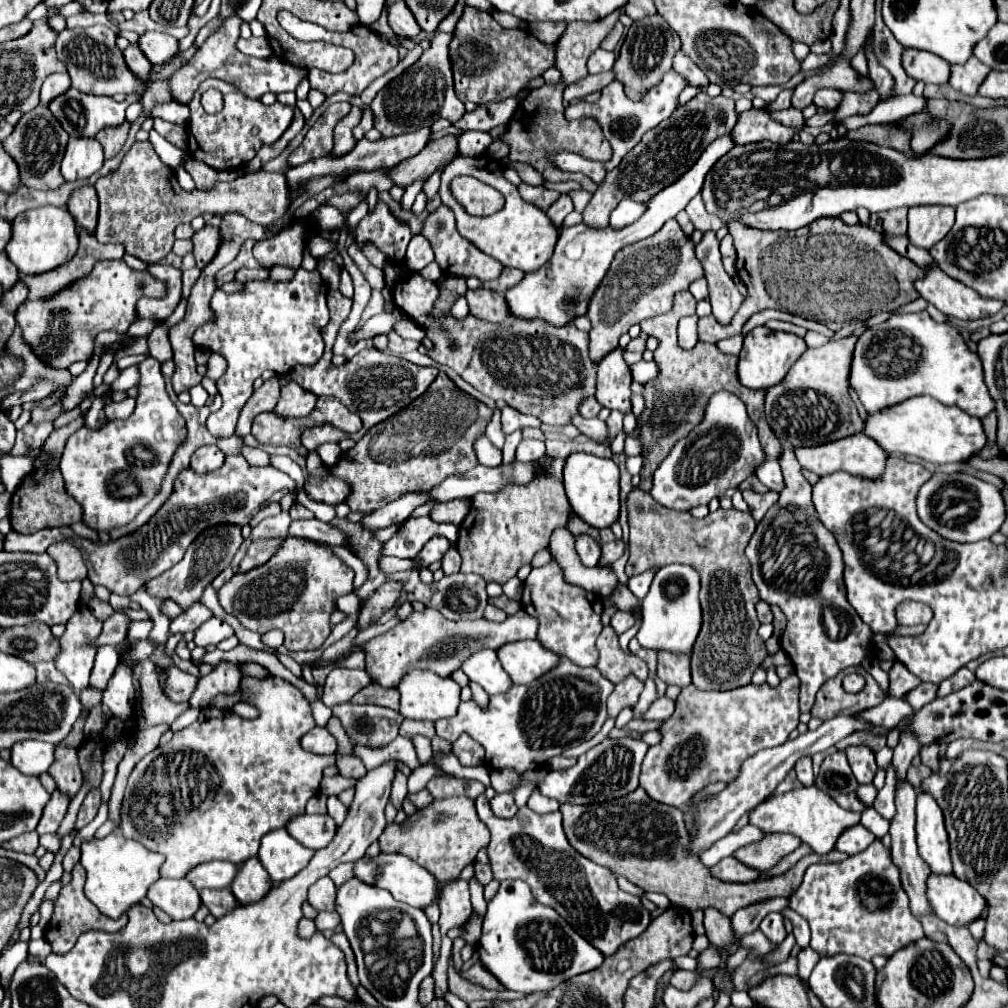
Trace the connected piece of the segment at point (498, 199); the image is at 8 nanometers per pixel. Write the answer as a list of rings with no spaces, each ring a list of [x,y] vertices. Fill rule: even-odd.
[[[455,177],[451,192],[470,215],[488,216],[501,211],[505,205],[499,191],[473,177]]]

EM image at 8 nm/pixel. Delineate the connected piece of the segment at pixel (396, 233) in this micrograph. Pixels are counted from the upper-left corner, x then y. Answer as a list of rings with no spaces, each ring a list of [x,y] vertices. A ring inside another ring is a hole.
[[[377,203],[375,211],[365,215],[357,225],[355,239],[359,245],[363,245],[363,241],[373,241],[391,259],[391,263],[399,265],[411,239],[411,231],[389,213],[385,203]]]

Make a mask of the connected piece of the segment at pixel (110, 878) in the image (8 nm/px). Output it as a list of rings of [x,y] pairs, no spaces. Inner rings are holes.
[[[111,833],[105,839],[91,839],[81,845],[81,865],[87,871],[85,897],[107,917],[117,919],[127,913],[129,907],[141,903],[147,897],[149,887],[159,879],[163,863],[161,853],[145,849],[141,843],[125,839],[121,833]]]

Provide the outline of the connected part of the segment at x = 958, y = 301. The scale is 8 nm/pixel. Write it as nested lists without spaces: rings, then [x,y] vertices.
[[[933,263],[933,267],[925,269],[925,275],[921,279],[917,279],[915,289],[919,291],[919,295],[925,301],[933,303],[941,313],[945,313],[949,317],[957,317],[957,319],[983,319],[983,317],[991,317],[991,315],[995,315],[1005,305],[1003,301],[983,299],[981,295],[977,295],[977,291],[973,291],[971,287],[965,287],[961,281],[949,279],[949,275],[945,275],[941,269],[937,269],[937,263]]]

